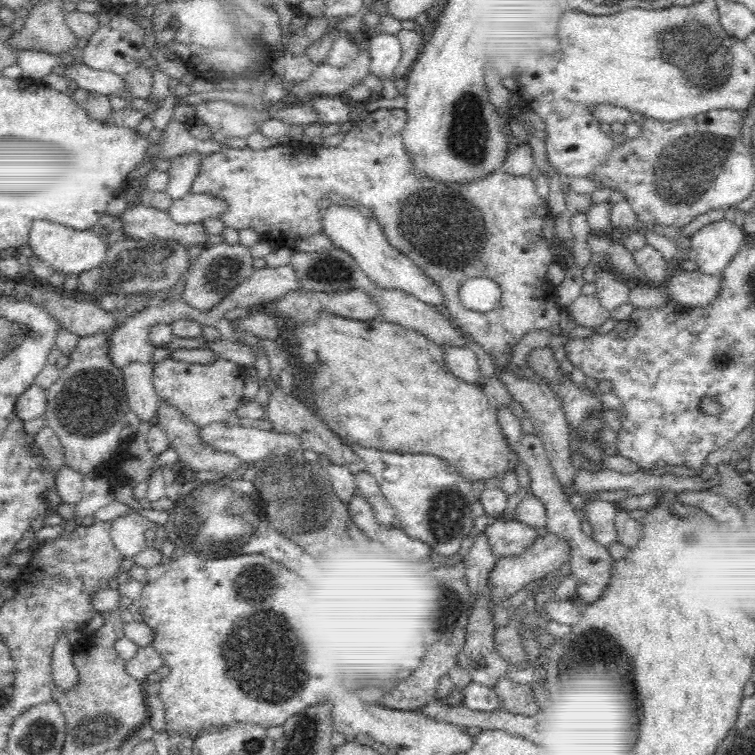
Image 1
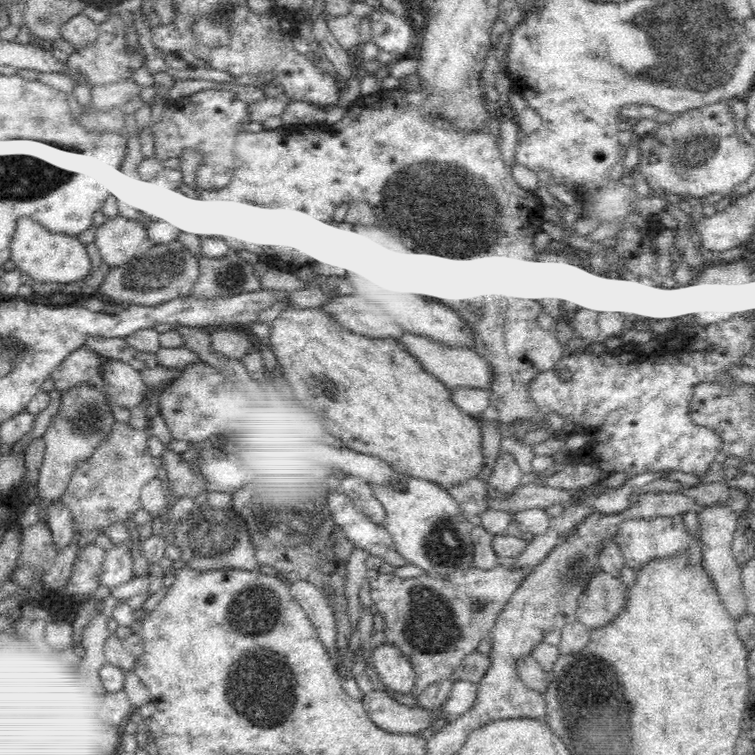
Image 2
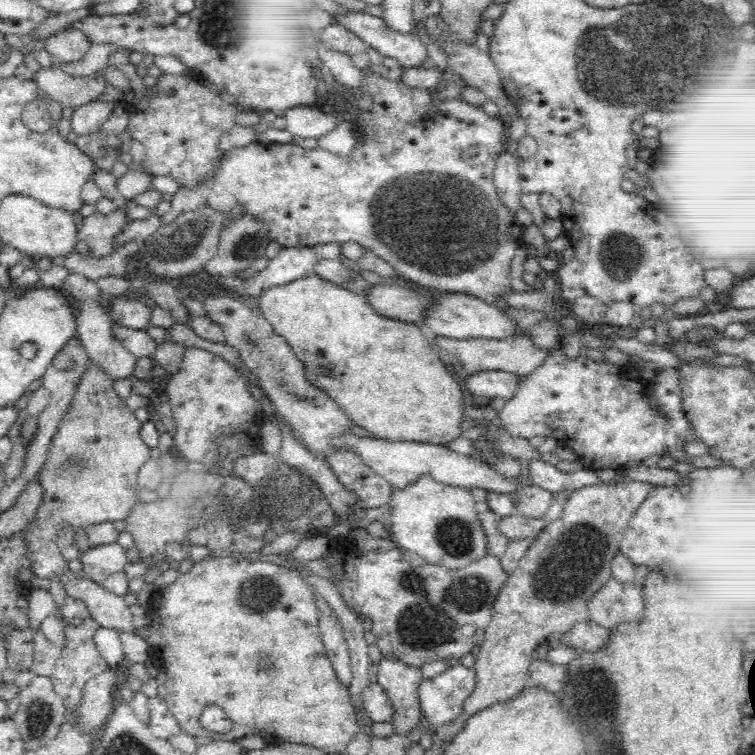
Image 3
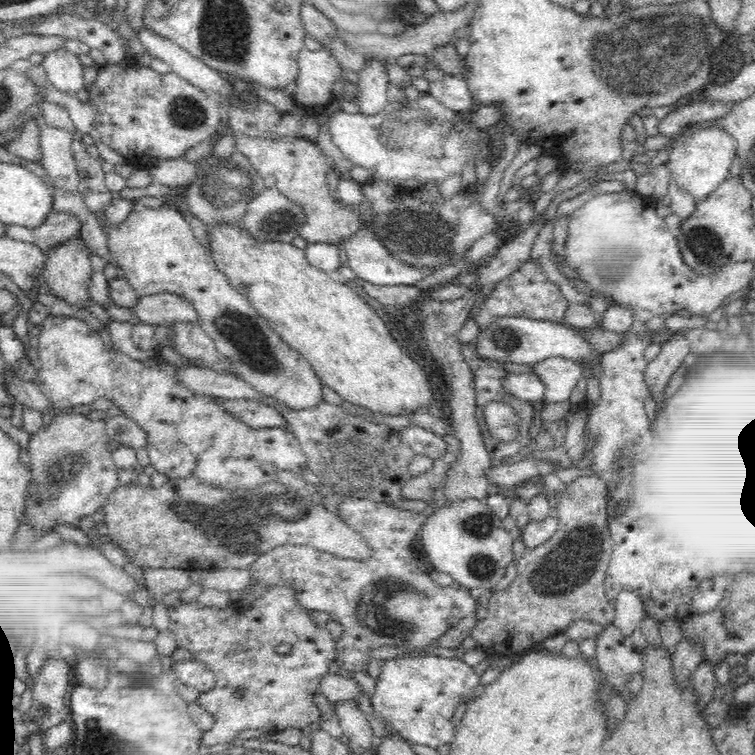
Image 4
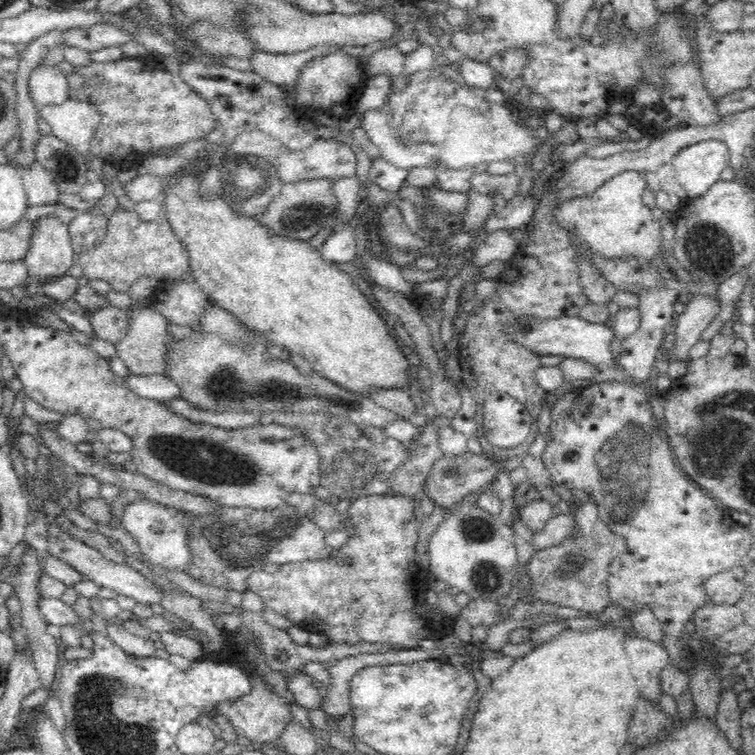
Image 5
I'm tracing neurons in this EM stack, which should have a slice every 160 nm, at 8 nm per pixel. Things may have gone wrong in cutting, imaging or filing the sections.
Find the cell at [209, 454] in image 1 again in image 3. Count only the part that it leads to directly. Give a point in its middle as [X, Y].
[254, 468]

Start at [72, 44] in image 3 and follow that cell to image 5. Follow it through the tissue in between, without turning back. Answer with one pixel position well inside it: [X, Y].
[48, 87]

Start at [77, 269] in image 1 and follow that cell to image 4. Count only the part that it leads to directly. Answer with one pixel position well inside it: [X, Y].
[8, 192]

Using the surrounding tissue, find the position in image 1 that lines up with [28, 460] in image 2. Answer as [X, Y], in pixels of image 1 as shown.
[31, 446]

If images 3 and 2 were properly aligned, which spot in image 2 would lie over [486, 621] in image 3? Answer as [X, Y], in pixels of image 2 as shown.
[484, 630]

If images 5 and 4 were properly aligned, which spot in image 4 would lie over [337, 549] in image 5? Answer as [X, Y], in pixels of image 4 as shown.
[341, 539]

